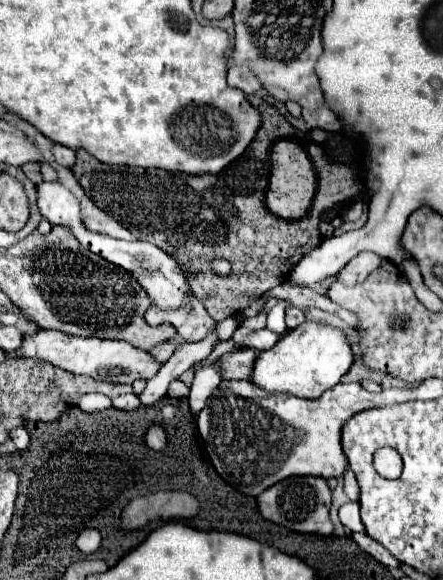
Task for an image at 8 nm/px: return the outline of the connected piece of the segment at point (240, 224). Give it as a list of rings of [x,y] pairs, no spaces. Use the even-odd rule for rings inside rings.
[[[256,95],[246,97],[260,111],[262,125],[242,157],[216,175],[188,175],[162,169],[104,165],[82,149],[76,151],[76,163],[72,165],[74,177],[96,207],[112,215],[136,239],[154,243],[176,261],[182,261],[182,265],[190,265],[192,293],[204,303],[214,321],[222,321],[238,309],[242,311],[250,307],[254,297],[260,297],[260,293],[284,283],[294,265],[320,245],[320,213],[324,209],[332,209],[340,201],[360,195],[362,191],[362,185],[350,167],[340,165],[338,169],[334,167],[330,171],[322,171],[318,197],[308,215],[308,237],[296,237],[290,229],[294,225],[270,213],[264,203],[270,175],[270,147],[282,137],[294,137],[296,131],[274,105]],[[216,257],[230,261],[230,277],[218,277],[212,271],[210,263]]]

